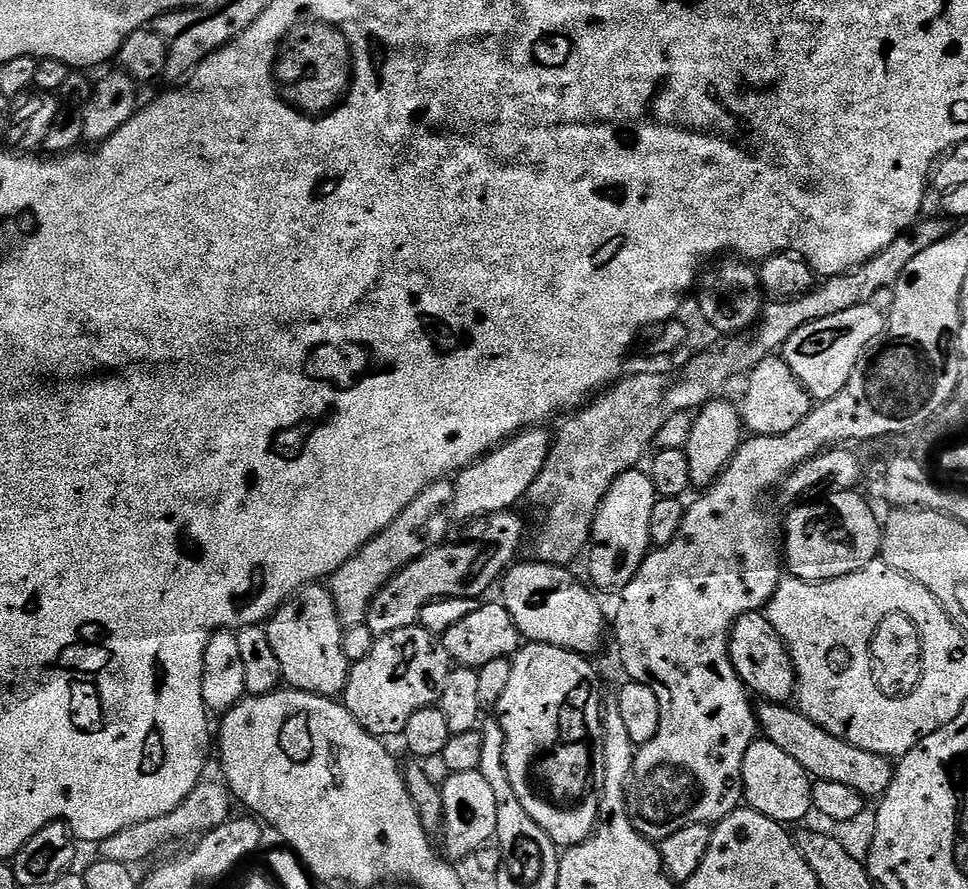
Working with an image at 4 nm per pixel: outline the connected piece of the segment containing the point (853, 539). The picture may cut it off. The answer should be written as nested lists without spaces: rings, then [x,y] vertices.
[[[837,490],[824,500],[793,507],[782,538],[787,573],[802,581],[820,583],[864,569],[879,557],[883,527],[871,506],[854,490]]]

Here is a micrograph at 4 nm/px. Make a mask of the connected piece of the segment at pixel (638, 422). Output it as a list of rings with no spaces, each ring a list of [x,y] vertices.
[[[898,239],[893,242],[887,252],[875,256],[861,268],[846,272],[843,276],[829,276],[815,290],[800,296],[797,300],[781,300],[768,302],[763,305],[762,315],[751,329],[748,341],[744,344],[745,337],[740,334],[724,334],[713,342],[709,348],[704,348],[695,353],[695,356],[686,363],[686,366],[669,370],[670,372],[644,372],[641,376],[628,376],[617,379],[607,390],[599,395],[586,407],[577,411],[560,428],[560,433],[555,433],[552,449],[548,452],[546,462],[542,466],[542,474],[538,474],[536,481],[530,486],[526,497],[527,503],[532,503],[540,511],[540,529],[536,532],[536,556],[541,564],[571,565],[571,560],[583,553],[589,547],[592,538],[592,523],[596,511],[600,509],[602,498],[610,490],[610,486],[622,474],[633,471],[636,464],[644,455],[649,455],[648,447],[657,443],[662,426],[673,423],[683,412],[695,413],[704,407],[710,400],[715,400],[721,395],[720,387],[731,382],[735,376],[743,377],[754,370],[762,358],[779,353],[790,338],[790,334],[804,324],[814,322],[818,318],[830,318],[830,314],[838,314],[842,310],[850,310],[859,304],[869,303],[883,288],[891,289],[896,279],[908,265],[909,253],[904,253],[905,241]]]

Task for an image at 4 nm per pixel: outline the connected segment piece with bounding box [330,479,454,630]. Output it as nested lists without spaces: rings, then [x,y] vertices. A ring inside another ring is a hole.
[[[442,479],[437,484],[426,486],[426,490],[422,490],[422,494],[418,494],[418,498],[414,498],[414,502],[410,502],[410,506],[406,506],[406,510],[402,510],[402,514],[398,514],[398,518],[394,518],[394,522],[390,522],[390,526],[386,526],[386,530],[378,533],[369,544],[362,546],[362,550],[358,550],[358,554],[351,556],[340,569],[332,573],[330,591],[334,598],[334,610],[338,614],[340,625],[345,630],[367,621],[370,602],[374,602],[378,590],[382,590],[382,586],[386,586],[386,582],[390,582],[390,578],[394,578],[394,574],[398,574],[398,570],[410,566],[410,562],[422,558],[422,554],[440,547],[449,539],[448,527],[454,524],[454,516],[450,511],[453,502],[454,483]]]

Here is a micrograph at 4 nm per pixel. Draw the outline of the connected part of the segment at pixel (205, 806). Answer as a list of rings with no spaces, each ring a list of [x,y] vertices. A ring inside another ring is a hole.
[[[205,779],[196,785],[188,797],[177,808],[170,810],[170,814],[162,814],[162,818],[150,818],[146,822],[138,822],[110,838],[99,841],[99,855],[110,862],[122,862],[129,866],[137,866],[147,856],[158,851],[163,844],[171,840],[180,840],[183,836],[195,837],[197,834],[212,832],[222,826],[233,815],[233,797],[223,783]],[[196,832],[196,833],[195,833]]]

